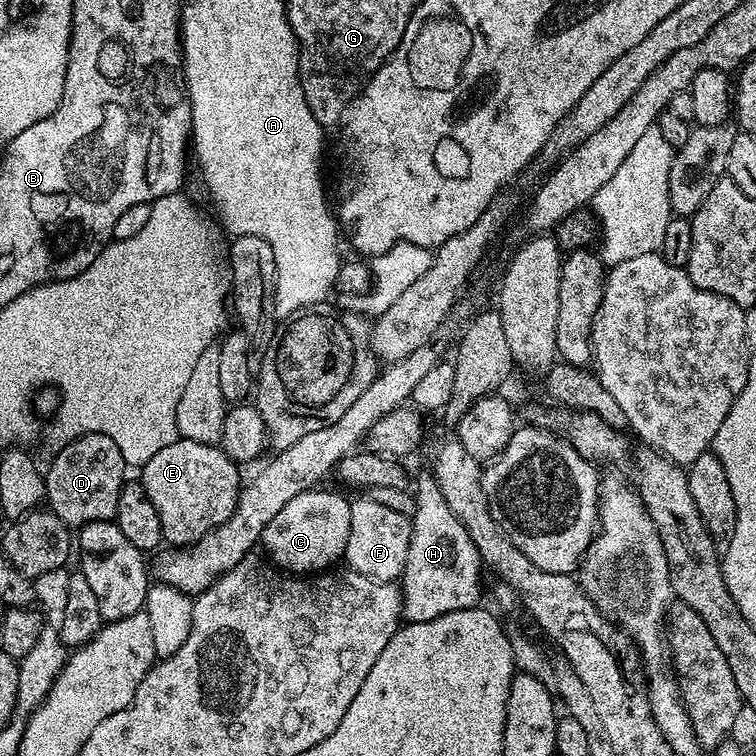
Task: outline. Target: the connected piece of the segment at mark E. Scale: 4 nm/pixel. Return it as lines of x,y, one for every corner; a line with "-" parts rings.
183,438
170,442
170,446
158,450
150,462
142,465
144,473
138,476
139,483
143,484
150,502
154,502
154,510
158,510
162,534
169,545
197,544
234,514
242,487
236,468
239,468
237,461
231,460
223,448

